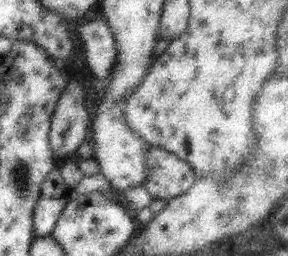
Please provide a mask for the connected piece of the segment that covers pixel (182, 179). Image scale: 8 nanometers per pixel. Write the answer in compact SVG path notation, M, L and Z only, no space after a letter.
M150 146L144 186L154 198L168 200L180 196L198 178L199 173L179 156L160 147Z

